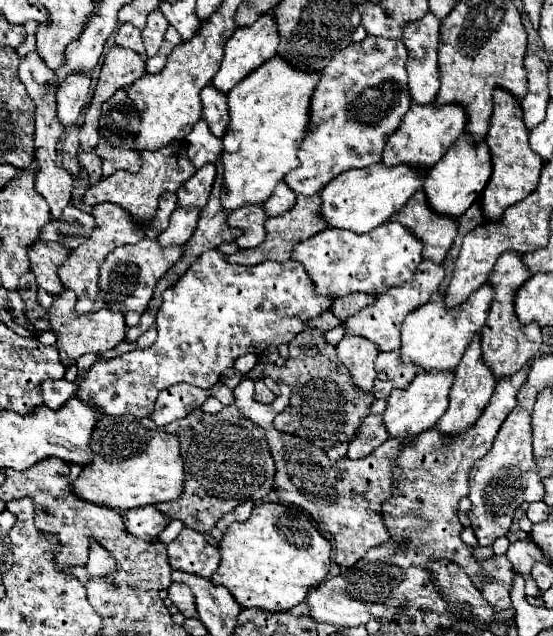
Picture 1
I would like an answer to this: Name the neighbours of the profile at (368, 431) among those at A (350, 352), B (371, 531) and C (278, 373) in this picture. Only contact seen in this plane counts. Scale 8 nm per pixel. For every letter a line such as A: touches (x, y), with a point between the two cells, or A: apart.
A: apart
B: touches (368, 454)
C: touches (358, 428)

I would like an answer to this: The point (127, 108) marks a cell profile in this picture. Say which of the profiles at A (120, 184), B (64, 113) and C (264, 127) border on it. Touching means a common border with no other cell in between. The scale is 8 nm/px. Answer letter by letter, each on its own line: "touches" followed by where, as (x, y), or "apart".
A: touches (127, 170)
B: apart
C: apart

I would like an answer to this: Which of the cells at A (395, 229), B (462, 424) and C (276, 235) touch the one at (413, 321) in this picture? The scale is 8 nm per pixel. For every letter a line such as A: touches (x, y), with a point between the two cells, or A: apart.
A: apart
B: touches (466, 348)
C: apart

